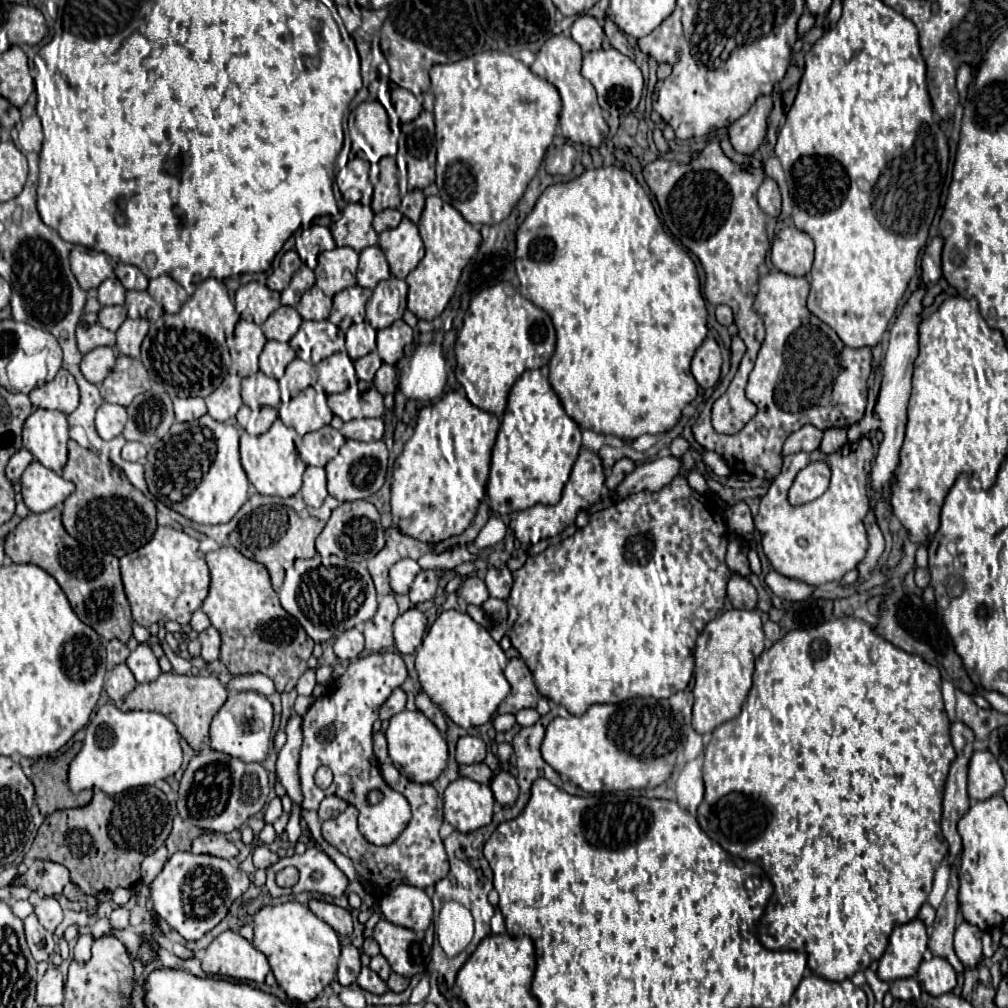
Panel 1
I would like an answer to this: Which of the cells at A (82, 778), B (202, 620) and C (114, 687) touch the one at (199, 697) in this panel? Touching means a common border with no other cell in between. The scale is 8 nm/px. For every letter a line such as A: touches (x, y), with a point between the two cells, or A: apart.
A: touches (155, 712)
B: apart
C: touches (127, 695)

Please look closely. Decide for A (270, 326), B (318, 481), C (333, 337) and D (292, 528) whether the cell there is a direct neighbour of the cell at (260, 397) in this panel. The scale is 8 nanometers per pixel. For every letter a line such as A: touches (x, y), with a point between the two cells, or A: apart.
A: apart
B: apart
C: apart
D: apart

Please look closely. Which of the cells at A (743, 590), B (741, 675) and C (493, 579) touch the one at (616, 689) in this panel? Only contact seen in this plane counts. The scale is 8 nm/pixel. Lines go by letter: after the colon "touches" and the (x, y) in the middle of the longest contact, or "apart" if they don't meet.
A: touches (726, 584)
B: touches (702, 630)
C: touches (511, 586)

